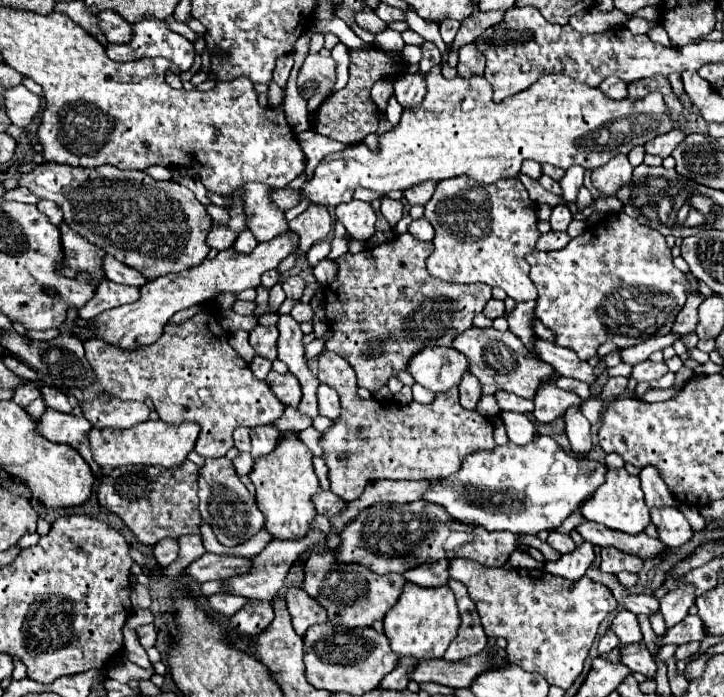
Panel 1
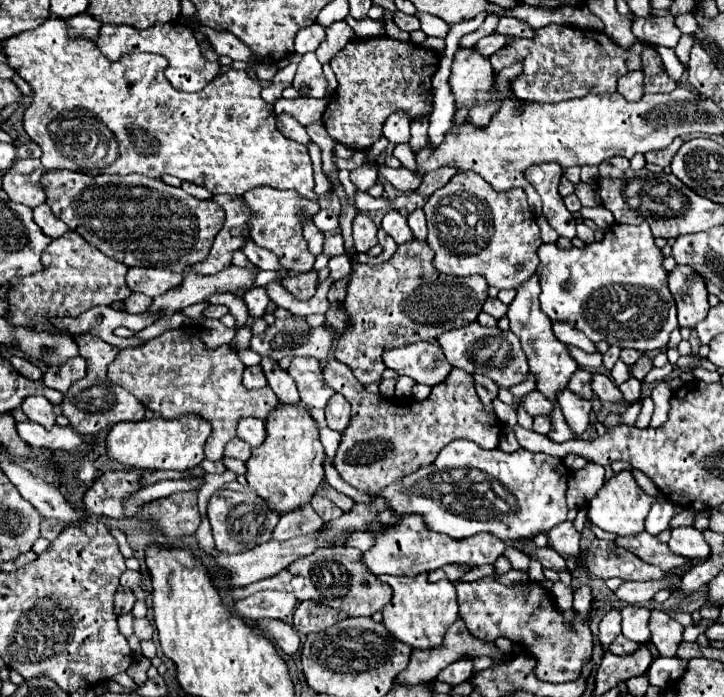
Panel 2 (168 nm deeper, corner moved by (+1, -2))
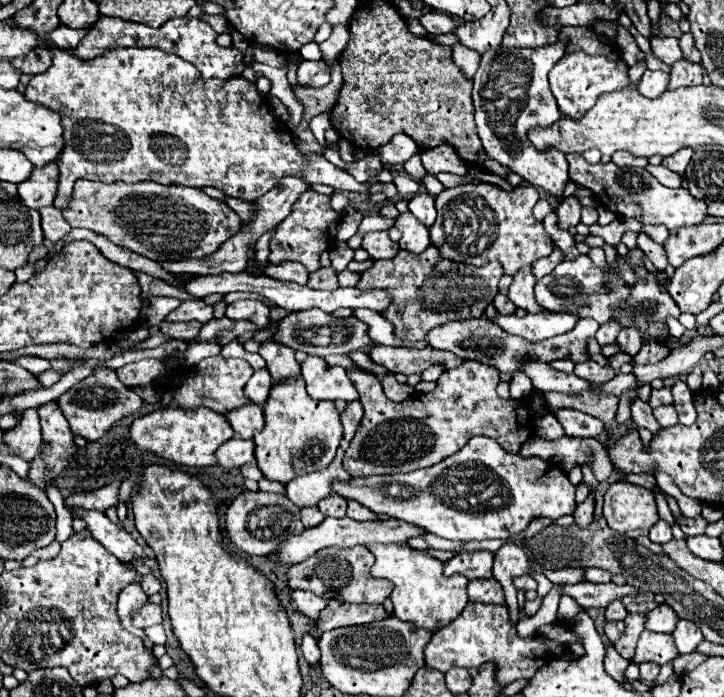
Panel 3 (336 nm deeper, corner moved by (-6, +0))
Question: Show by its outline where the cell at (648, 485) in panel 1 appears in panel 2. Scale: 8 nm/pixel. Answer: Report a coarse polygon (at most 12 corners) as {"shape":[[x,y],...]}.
{"shape":[[656,495],[646,517],[650,535],[670,529],[676,507]]}

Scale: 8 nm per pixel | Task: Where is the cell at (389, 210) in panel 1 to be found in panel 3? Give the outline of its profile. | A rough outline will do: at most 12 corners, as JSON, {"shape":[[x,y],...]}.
{"shape":[[411,213],[399,215],[399,245],[421,255],[431,245],[429,229]]}

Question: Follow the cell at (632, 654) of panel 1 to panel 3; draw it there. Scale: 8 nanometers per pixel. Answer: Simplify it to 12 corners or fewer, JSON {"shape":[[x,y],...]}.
{"shape":[[621,621],[603,623],[607,639],[613,643],[623,633]]}

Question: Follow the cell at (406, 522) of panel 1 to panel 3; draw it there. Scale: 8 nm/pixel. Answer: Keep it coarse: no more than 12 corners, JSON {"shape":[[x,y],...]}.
{"shape":[[585,569],[585,581],[609,583],[611,573]]}

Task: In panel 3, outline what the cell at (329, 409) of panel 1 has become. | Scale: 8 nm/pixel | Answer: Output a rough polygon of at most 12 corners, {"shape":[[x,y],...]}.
{"shape":[[359,401],[347,405],[341,413],[345,429],[343,439],[351,441],[363,419],[363,405]]}

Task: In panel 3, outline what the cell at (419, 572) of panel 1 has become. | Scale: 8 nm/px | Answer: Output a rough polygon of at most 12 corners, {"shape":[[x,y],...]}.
{"shape":[[463,551],[447,565],[467,579],[489,579],[491,551]]}

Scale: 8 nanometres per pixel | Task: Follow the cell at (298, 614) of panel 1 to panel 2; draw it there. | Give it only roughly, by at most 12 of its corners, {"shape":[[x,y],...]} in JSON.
{"shape":[[304,601],[292,615],[298,633],[322,631],[346,613]]}

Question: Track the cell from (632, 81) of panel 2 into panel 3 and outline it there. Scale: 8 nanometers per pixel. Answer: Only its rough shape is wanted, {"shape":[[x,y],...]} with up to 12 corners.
{"shape":[[645,71],[639,93],[655,99],[669,87],[669,73]]}

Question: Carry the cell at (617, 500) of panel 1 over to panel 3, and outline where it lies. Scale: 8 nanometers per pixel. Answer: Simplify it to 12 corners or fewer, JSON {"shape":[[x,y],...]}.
{"shape":[[629,481],[609,485],[607,525],[647,535],[659,521],[655,495]]}

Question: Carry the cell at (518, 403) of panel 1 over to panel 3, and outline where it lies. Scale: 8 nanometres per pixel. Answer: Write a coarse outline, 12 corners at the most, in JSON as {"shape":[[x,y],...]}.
{"shape":[[557,411],[567,437],[597,437],[599,419],[581,411]]}

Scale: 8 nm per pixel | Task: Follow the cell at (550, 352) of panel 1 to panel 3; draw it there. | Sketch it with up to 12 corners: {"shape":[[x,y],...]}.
{"shape":[[637,399],[631,419],[653,435],[661,431],[649,403]]}

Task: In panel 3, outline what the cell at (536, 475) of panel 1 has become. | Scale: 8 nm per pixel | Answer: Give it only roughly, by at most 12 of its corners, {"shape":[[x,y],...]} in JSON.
{"shape":[[491,437],[331,489],[457,543],[575,511],[575,487]]}

